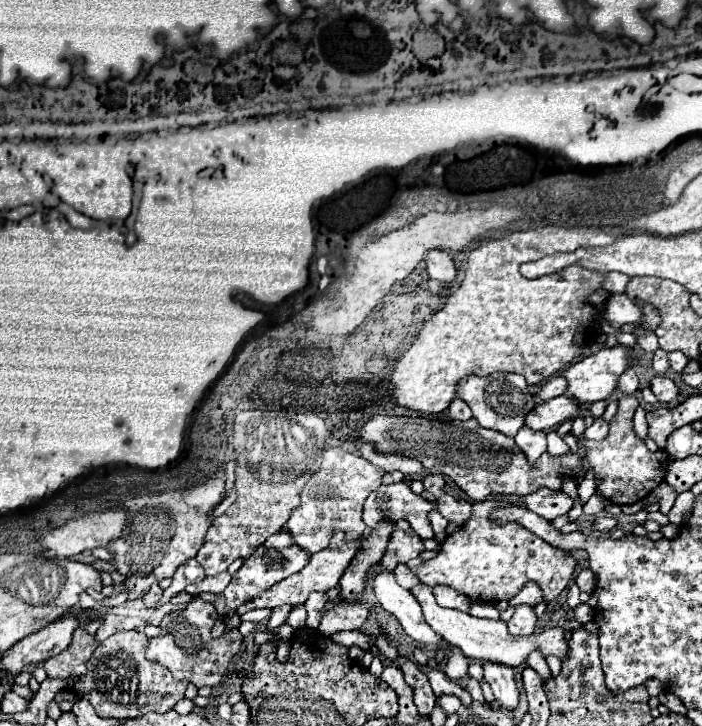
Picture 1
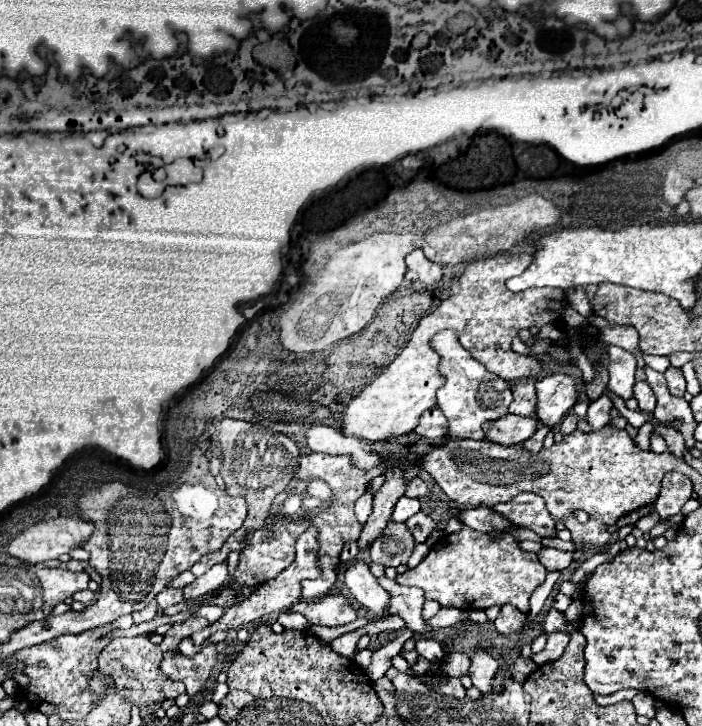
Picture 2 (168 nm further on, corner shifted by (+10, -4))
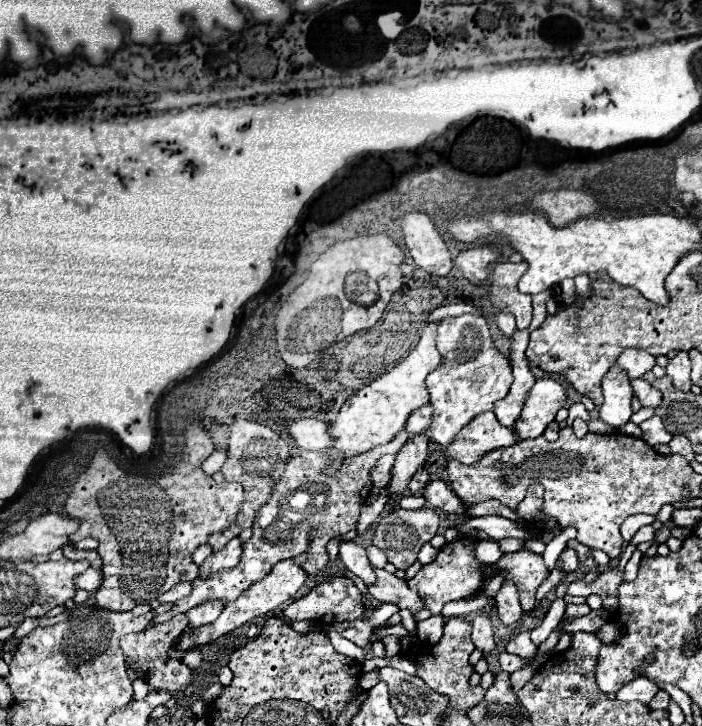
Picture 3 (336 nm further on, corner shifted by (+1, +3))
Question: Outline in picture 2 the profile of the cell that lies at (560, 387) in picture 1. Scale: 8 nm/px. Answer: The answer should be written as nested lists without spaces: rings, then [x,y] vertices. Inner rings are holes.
[[[518,383],[512,385],[512,407],[508,407],[508,413],[512,415],[522,415],[528,417],[534,413],[536,409],[536,391],[534,391],[534,383]]]

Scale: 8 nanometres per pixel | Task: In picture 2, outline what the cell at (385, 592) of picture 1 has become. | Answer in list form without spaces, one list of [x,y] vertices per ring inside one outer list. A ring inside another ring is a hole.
[[[364,561],[348,565],[344,573],[344,583],[362,607],[374,611],[378,617],[388,617],[388,593],[378,585]]]

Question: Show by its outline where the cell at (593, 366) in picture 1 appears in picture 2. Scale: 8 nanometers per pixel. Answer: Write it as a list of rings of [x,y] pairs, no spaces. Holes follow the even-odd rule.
[[[562,373],[536,381],[536,419],[542,425],[554,427],[574,407],[578,399],[578,383]]]

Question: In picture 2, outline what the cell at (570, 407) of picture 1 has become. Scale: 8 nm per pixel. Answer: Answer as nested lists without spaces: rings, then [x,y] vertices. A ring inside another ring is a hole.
[[[502,415],[496,423],[484,423],[484,439],[510,447],[524,443],[538,429],[538,419],[520,415]]]

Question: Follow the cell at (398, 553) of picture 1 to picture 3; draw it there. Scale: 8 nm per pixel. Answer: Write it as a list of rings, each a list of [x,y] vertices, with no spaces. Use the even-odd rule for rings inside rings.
[[[397,506],[397,508],[393,508],[393,510],[389,510],[381,516],[381,520],[379,520],[379,524],[375,526],[375,532],[373,532],[373,544],[387,554],[389,562],[395,568],[407,570],[417,560],[421,546],[437,534],[437,528],[439,528],[439,516],[435,514],[435,510],[431,510],[431,508],[403,510],[403,508]]]

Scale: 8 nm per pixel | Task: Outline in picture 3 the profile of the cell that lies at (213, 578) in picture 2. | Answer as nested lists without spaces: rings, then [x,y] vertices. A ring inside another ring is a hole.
[[[233,538],[221,552],[213,552],[199,566],[199,578],[209,578],[213,574],[231,570],[239,564],[239,558],[241,558],[241,542],[239,542],[239,538]]]

